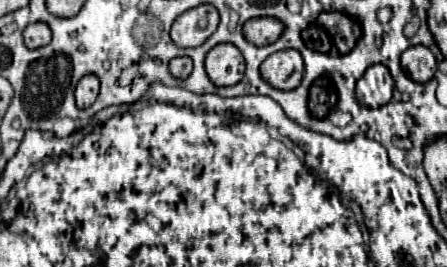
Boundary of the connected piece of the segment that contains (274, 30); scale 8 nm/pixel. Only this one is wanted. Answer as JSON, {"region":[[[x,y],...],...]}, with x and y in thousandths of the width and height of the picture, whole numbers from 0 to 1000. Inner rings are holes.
{"region":[[[573,64],[546,86],[546,139],[568,169],[604,169],[635,124],[635,86],[613,64]]]}

